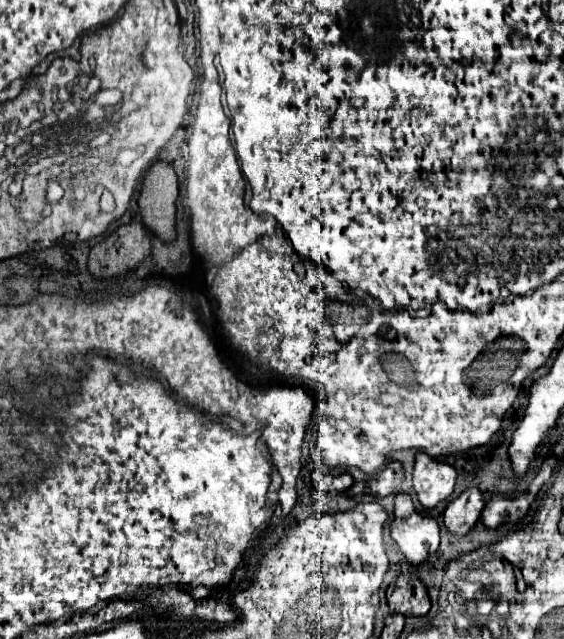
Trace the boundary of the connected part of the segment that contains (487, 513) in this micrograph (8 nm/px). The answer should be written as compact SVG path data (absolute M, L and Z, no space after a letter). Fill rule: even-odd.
M528 493L516 497L516 499L510 499L506 495L494 495L488 505L484 507L482 511L482 521L488 529L498 529L500 525L504 523L514 523L514 521L520 521L526 513L528 513L528 507L532 501L528 501L526 497Z

